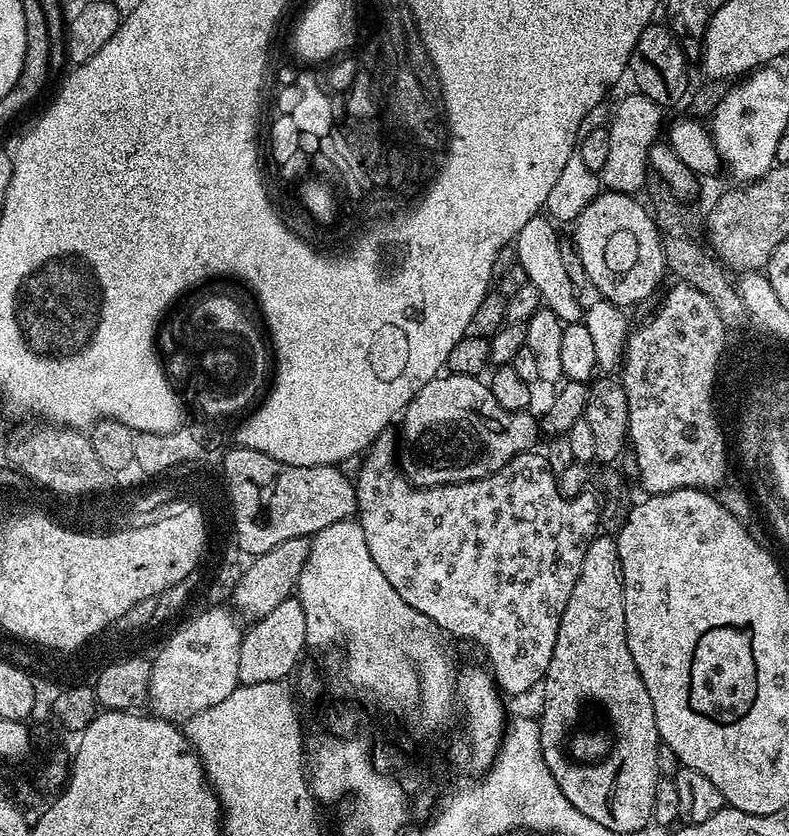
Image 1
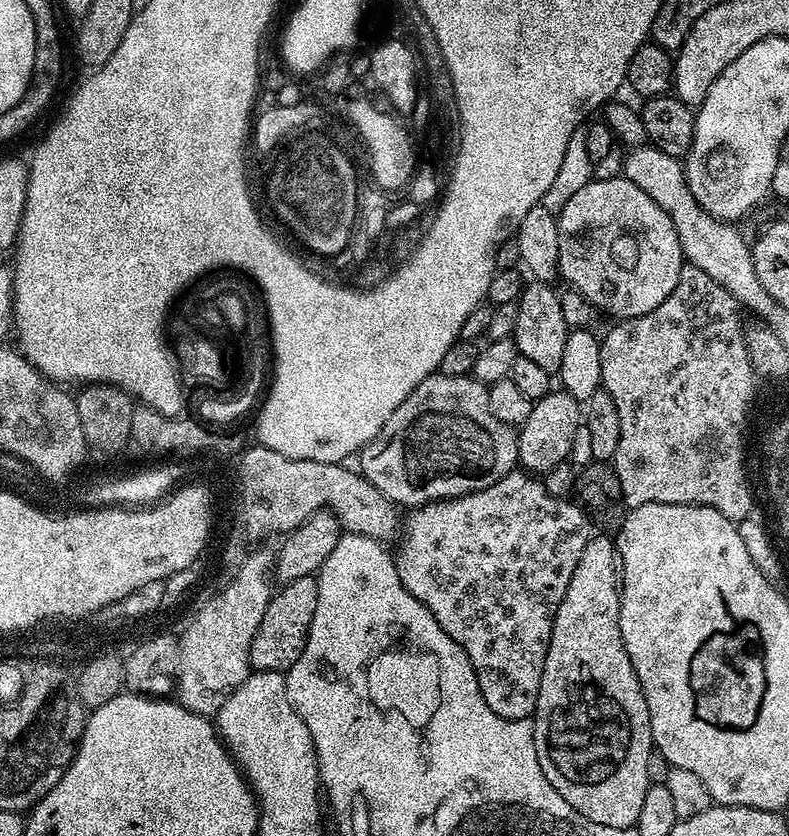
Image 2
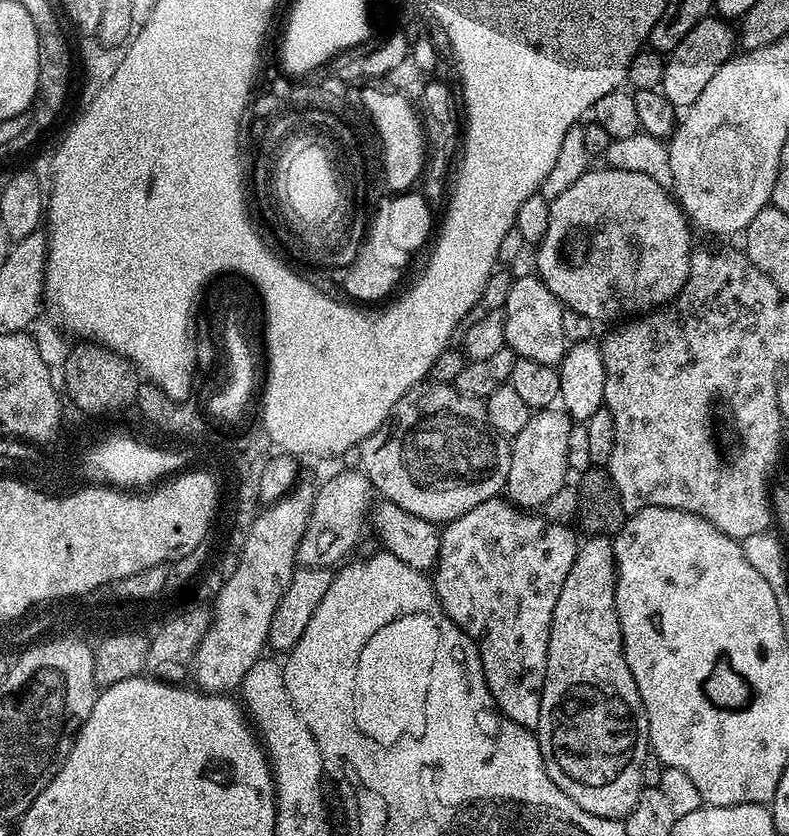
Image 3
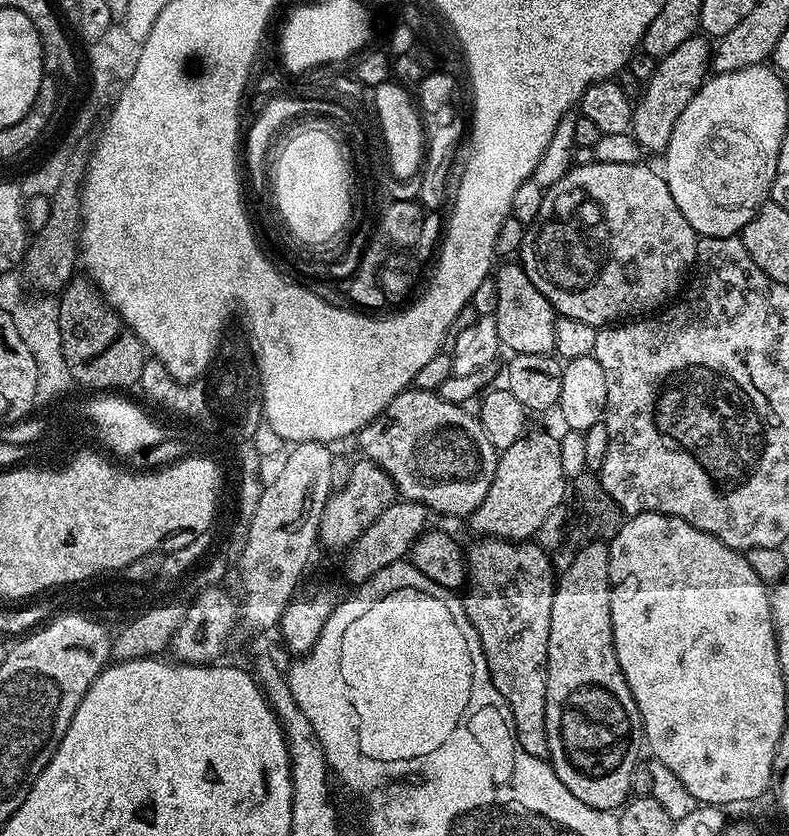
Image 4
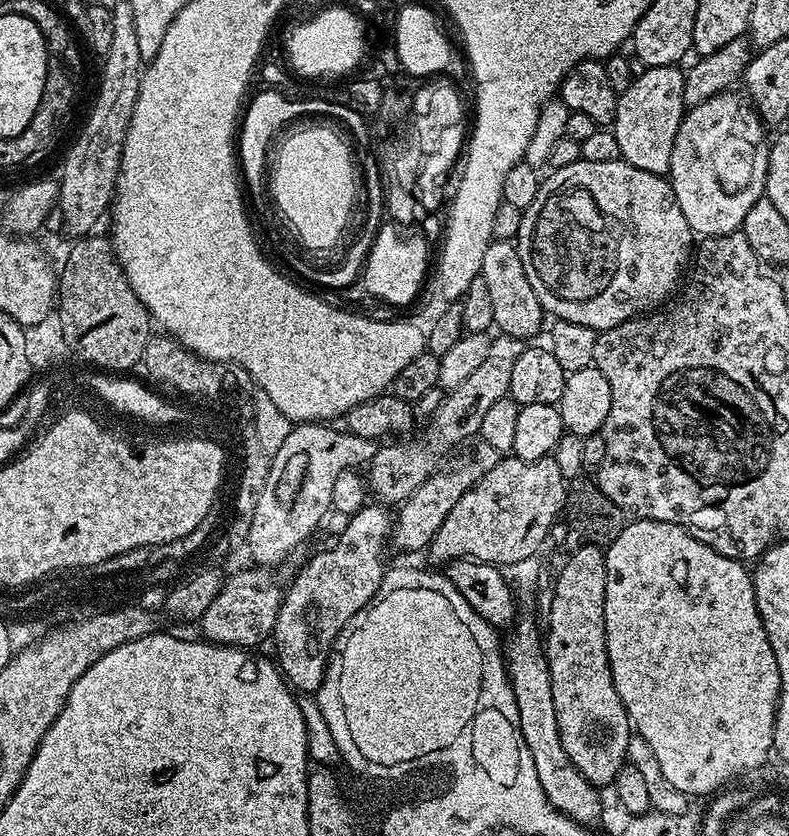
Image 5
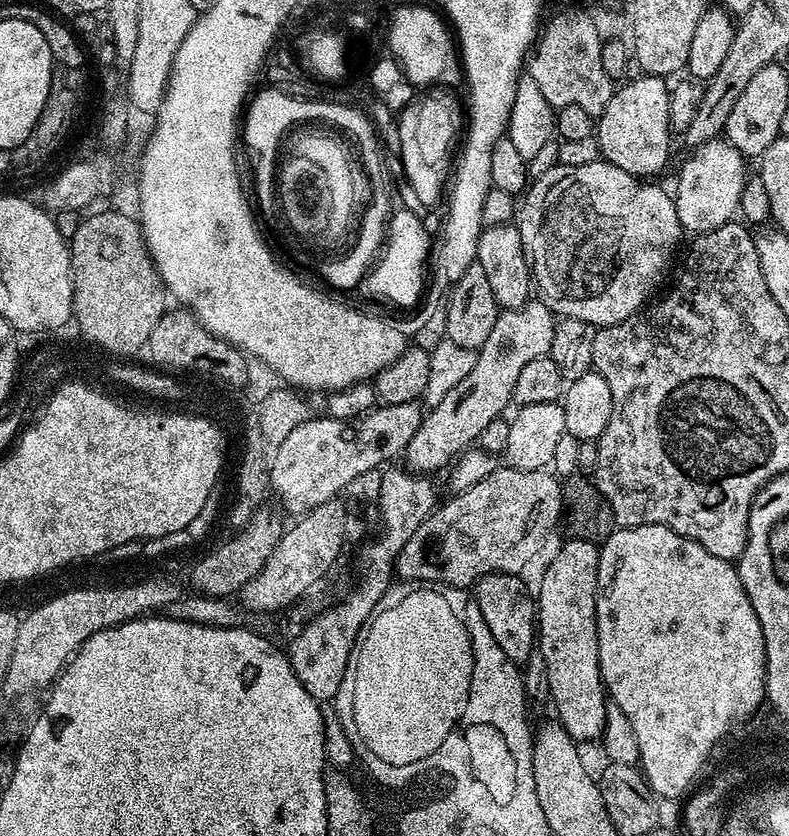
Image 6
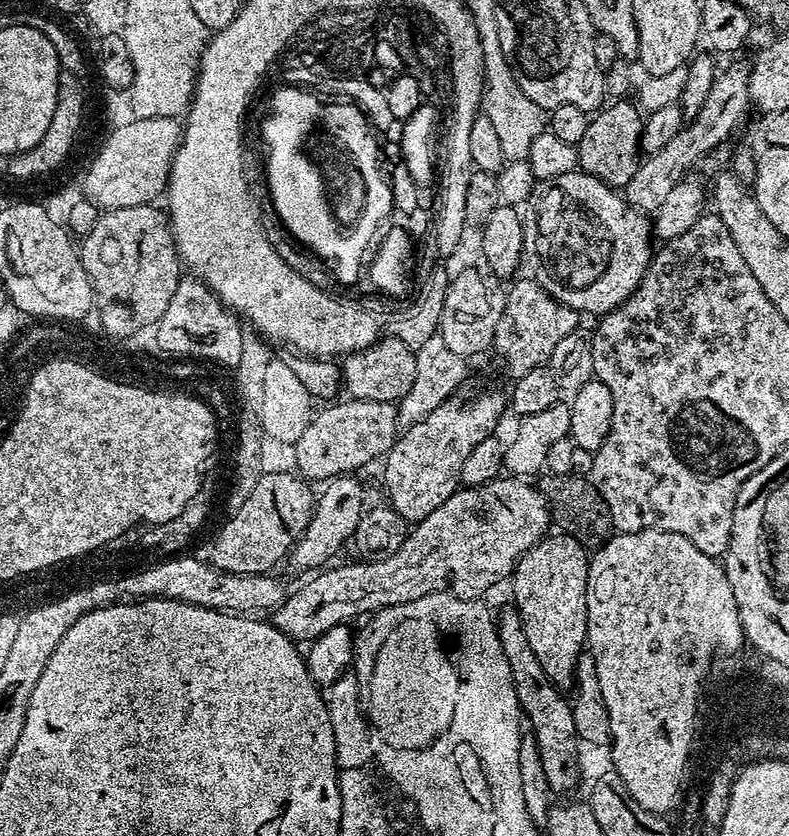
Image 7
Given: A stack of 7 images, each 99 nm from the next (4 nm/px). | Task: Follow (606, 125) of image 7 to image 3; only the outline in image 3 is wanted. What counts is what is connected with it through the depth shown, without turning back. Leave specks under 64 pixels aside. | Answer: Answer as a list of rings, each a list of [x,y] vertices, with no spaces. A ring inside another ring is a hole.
[[[709,14],[696,23],[694,30],[690,30],[690,34],[686,34],[682,42],[678,42],[673,52],[667,53],[664,60],[662,91],[664,97],[676,105],[677,109],[687,110],[698,101],[710,78],[717,74],[720,66],[733,57],[738,36],[733,25],[731,28],[728,24],[731,23],[727,19]]]

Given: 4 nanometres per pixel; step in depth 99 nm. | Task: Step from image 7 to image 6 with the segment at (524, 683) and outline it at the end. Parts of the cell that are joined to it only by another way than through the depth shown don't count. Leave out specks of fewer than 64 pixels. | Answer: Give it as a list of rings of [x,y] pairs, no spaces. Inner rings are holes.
[[[491,572],[474,585],[474,599],[478,610],[482,610],[482,622],[486,622],[502,654],[506,654],[516,666],[524,666],[538,648],[536,602],[533,593],[528,593],[527,586],[520,579],[519,575],[510,572]]]

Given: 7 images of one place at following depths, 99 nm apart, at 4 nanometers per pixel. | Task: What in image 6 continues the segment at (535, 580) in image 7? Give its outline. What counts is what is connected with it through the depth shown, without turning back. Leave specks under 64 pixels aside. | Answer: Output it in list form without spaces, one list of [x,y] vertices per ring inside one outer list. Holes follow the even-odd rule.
[[[568,538],[568,541],[552,556],[552,561],[544,568],[540,576],[540,593],[535,593],[536,623],[538,625],[538,656],[544,659],[544,668],[548,671],[548,692],[552,695],[552,704],[556,707],[555,719],[572,736],[573,740],[599,741],[604,735],[606,699],[604,680],[600,676],[598,662],[598,626],[596,625],[596,591],[598,590],[598,562],[600,550],[589,540]]]

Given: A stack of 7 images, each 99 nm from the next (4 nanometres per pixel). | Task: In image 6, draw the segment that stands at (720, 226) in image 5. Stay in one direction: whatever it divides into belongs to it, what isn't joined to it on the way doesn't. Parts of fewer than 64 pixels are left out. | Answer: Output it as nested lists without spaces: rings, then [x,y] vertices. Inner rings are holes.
[[[717,138],[708,140],[706,143],[693,149],[690,155],[680,168],[678,176],[678,184],[674,187],[674,199],[676,201],[676,209],[678,210],[678,218],[681,227],[685,231],[692,231],[692,234],[709,232],[729,223],[739,211],[740,200],[744,184],[748,177],[748,170],[745,170],[745,157],[740,152],[730,147],[728,142]]]

